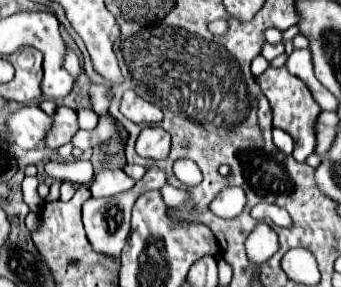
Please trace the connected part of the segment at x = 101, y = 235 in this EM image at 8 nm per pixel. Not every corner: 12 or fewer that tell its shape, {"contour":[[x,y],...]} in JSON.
{"contour":[[148,180],[82,206],[86,236],[98,254],[120,260],[134,200]]}

